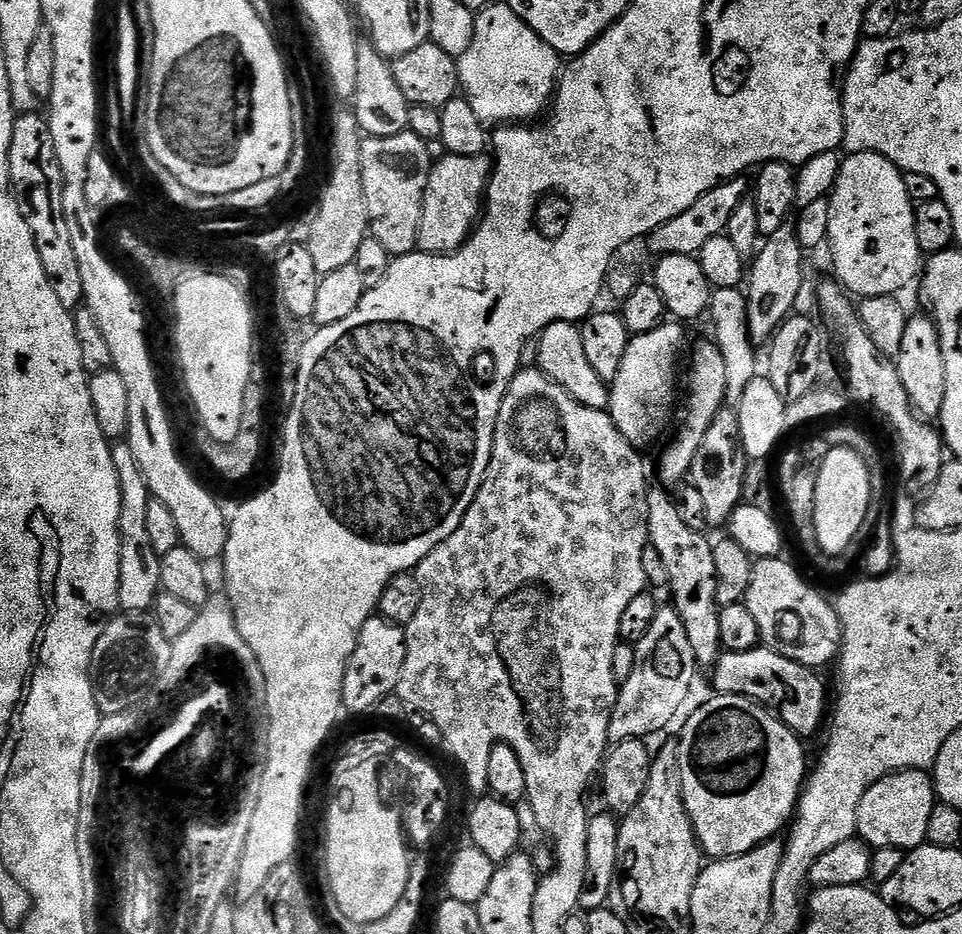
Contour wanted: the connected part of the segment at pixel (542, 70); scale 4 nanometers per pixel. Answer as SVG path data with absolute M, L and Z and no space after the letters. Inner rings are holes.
M493 2L476 12L474 42L470 42L470 50L466 50L466 54L458 57L458 63L463 99L474 106L474 114L478 114L485 126L508 126L513 122L535 121L539 117L536 115L551 105L562 75L560 53L542 42L542 38L538 38L538 34L534 34L534 30L530 30L530 26L526 26L506 2Z

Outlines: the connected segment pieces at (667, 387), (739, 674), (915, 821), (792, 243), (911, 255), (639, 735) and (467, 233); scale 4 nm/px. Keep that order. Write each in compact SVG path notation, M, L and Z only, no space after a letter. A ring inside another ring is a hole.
M666 322L662 326L658 326L658 330L650 330L641 336L632 336L626 346L626 354L622 358L622 366L618 366L618 374L610 382L610 402L608 403L608 415L611 416L613 422L618 426L618 430L622 430L622 434L637 448L647 449L647 444L652 444L664 432L664 427L668 424L668 419L672 416L672 403L676 400L676 367L680 364L680 351L684 348L684 328L685 325L680 322Z
M761 646L745 652L724 652L711 669L710 675L717 693L726 696L749 696L756 703L775 712L781 722L801 738L814 735L824 720L824 684L816 677L819 675L813 669L772 651L771 647Z
M919 768L892 772L883 776L862 798L856 811L856 830L859 839L875 850L894 846L911 850L919 848L928 838L928 827L938 803L933 777Z
M792 222L774 230L774 234L767 236L759 245L750 264L750 275L746 280L749 334L753 341L771 341L780 325L793 315L795 298L806 283L804 256L806 256L806 250L800 245L797 225Z
M854 152L843 157L836 187L830 193L830 230L826 241L832 247L835 279L853 297L896 296L915 278L922 268L922 253L916 233L917 205L912 204L905 173L895 168L885 156L877 152Z
M657 607L654 622L650 622L646 634L635 641L634 647L634 670L630 670L630 678L623 680L616 694L608 731L609 745L644 740L662 731L687 702L688 691L698 673L694 650L690 650L690 638L686 638L686 626L682 626L682 618L675 607Z
M441 155L432 165L426 182L424 209L418 230L418 248L421 252L447 254L456 252L471 237L486 203L488 182L492 179L494 164L487 155Z

